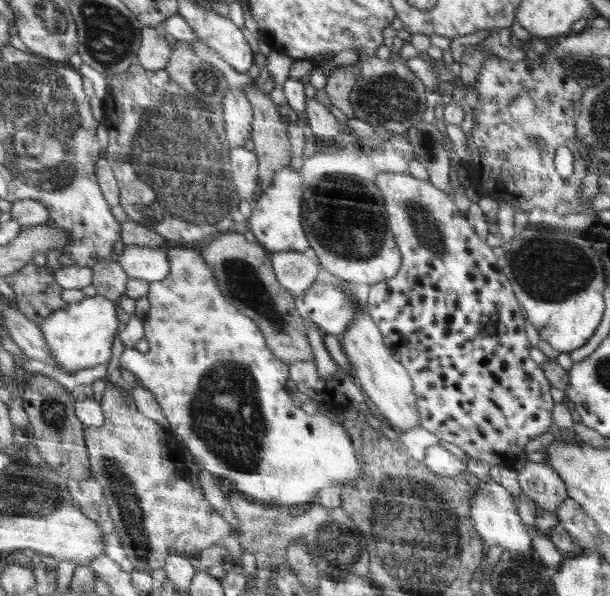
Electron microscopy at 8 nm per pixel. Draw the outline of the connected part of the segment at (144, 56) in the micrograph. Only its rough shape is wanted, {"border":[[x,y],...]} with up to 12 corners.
{"border":[[144,28],[139,62],[167,68],[172,49],[163,28]]}

